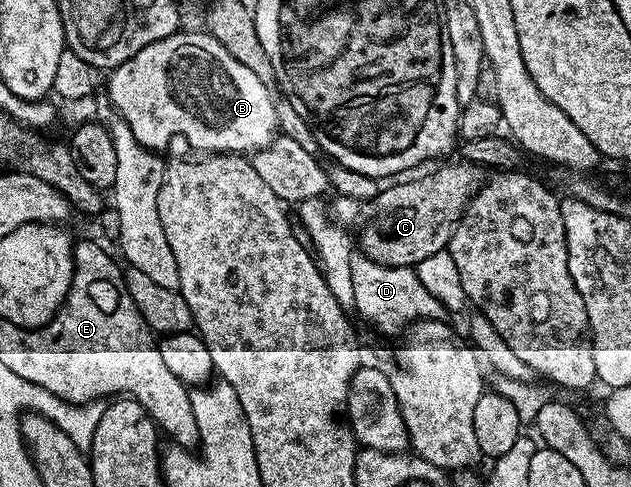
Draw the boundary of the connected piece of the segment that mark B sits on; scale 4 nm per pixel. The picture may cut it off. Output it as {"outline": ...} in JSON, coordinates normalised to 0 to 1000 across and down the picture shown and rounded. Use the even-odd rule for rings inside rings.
{"outline":[[[282,64],[265,72],[265,80],[252,80],[246,88],[233,88],[227,105],[214,105],[208,121],[201,121],[192,133],[185,133],[171,152],[173,158],[173,207],[171,214],[204,255],[214,285],[230,306],[257,310],[273,294],[274,281],[293,281],[293,290],[311,312],[319,318],[336,318],[341,314],[380,314],[384,318],[399,318],[410,306],[422,306],[426,296],[441,279],[442,263],[436,236],[436,211],[433,209],[434,193],[417,175],[409,154],[404,154],[396,140],[388,138],[379,121],[372,121],[366,107],[353,88],[336,76],[331,66],[317,64],[317,68],[293,68]]]}

